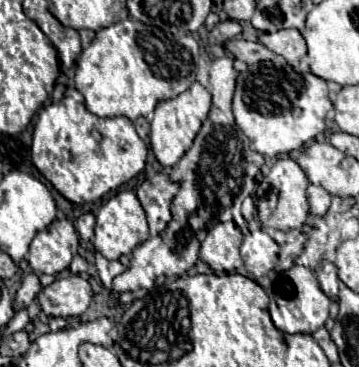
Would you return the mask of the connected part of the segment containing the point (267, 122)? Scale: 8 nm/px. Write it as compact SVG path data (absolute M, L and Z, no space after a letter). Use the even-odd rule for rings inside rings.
M282 60L282 62L252 64L244 72L238 74L232 110L234 110L236 124L248 136L250 146L264 156L278 156L278 154L286 154L286 152L302 148L308 140L312 140L314 136L324 132L324 118L326 118L328 110L332 110L332 102L328 98L326 80L322 80L310 72L298 74L290 64L286 64Z

